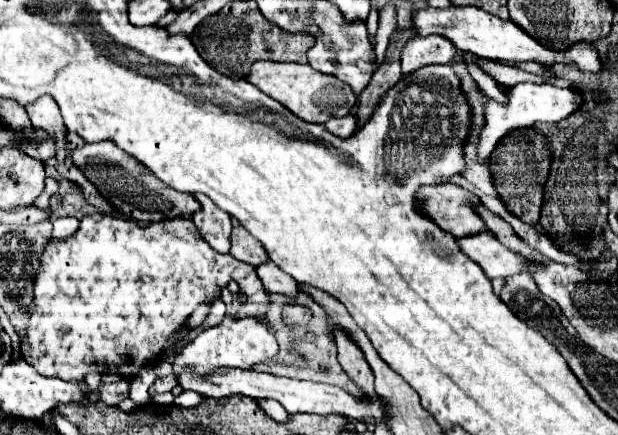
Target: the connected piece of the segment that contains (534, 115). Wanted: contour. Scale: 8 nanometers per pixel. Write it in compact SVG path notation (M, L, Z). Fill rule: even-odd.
M518 83L514 85L508 93L508 103L506 105L500 105L498 101L494 99L488 99L486 97L486 127L482 131L482 143L478 145L480 147L480 153L482 155L490 155L494 151L494 147L498 145L498 141L502 137L506 137L510 131L516 131L516 129L526 129L530 125L534 125L536 121L540 123L558 123L560 119L568 117L572 111L576 111L576 105L582 103L582 97L578 91L574 89L562 89L562 87L554 87L554 85L534 85L534 83ZM492 131L494 137L488 137Z

